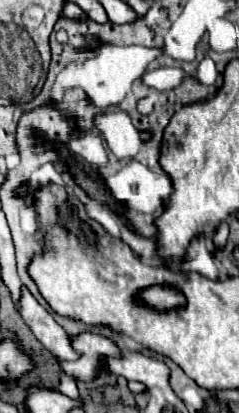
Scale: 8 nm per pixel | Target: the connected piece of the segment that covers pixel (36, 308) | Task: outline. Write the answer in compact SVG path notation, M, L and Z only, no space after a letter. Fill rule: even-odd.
M23 288L21 296L21 316L31 328L35 338L57 358L57 360L77 360L81 354L71 346L67 332L53 320L53 316Z

